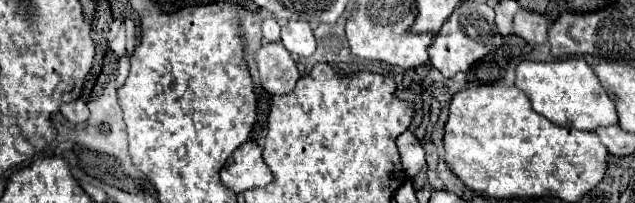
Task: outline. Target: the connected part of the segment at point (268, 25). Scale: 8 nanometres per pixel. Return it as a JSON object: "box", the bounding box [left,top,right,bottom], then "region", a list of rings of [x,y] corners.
{"box":[262,18,280,42],"region":[[[268,18],[262,22],[262,34],[268,42],[278,42],[280,40],[280,26],[274,18]]]}

